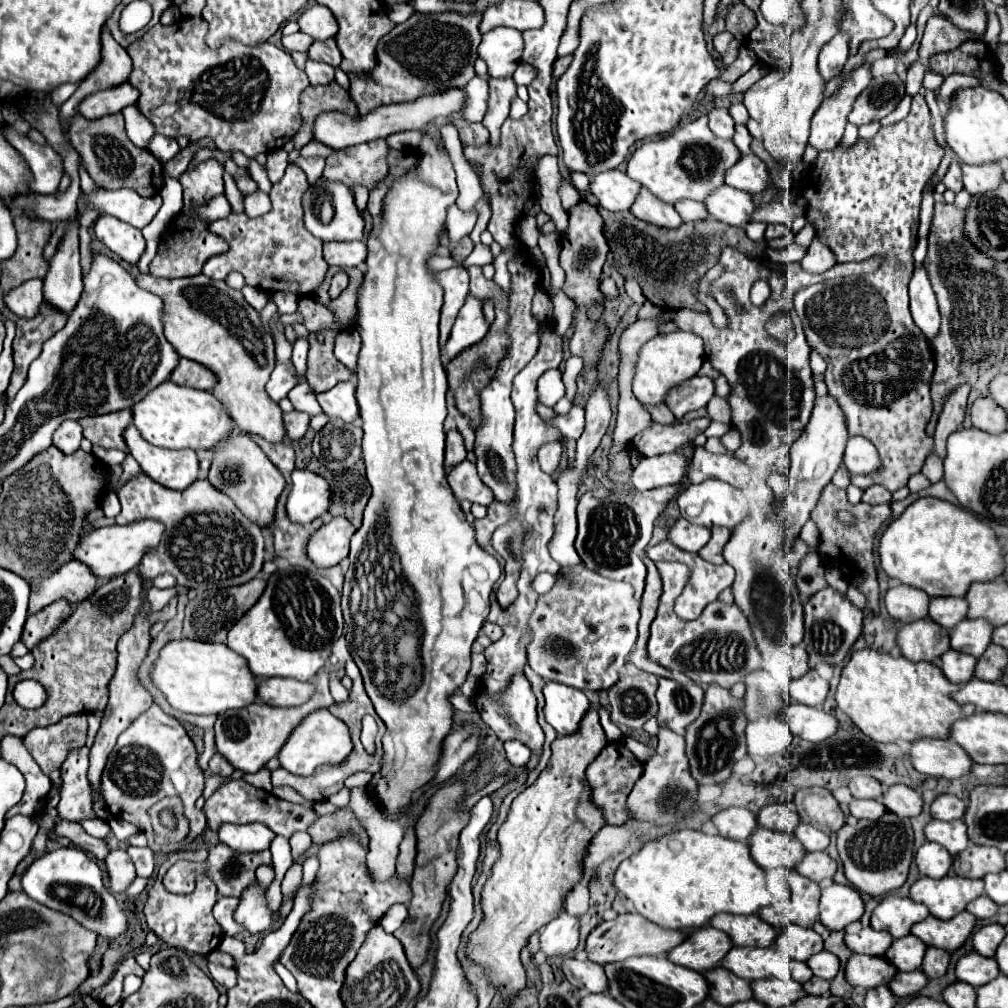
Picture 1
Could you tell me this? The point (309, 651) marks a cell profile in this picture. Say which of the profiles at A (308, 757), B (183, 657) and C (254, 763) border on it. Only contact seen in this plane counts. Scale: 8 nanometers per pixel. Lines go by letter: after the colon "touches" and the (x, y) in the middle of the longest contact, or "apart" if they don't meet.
A: apart
B: touches (243, 658)
C: touches (318, 672)

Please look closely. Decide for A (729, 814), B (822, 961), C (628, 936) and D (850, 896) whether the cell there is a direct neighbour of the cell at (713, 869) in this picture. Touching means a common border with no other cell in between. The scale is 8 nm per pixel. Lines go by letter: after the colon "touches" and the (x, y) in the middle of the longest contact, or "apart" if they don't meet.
A: touches (733, 839)
B: apart
C: touches (661, 926)
D: apart

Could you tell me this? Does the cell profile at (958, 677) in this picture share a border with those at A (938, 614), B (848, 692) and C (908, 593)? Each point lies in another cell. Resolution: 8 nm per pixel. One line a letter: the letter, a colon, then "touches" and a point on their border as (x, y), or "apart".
A: apart
B: touches (946, 676)
C: apart

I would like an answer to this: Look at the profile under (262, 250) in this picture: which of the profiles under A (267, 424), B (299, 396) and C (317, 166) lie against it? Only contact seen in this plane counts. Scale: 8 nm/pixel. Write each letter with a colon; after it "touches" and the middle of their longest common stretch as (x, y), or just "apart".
A: touches (211, 277)
B: apart
C: touches (302, 171)

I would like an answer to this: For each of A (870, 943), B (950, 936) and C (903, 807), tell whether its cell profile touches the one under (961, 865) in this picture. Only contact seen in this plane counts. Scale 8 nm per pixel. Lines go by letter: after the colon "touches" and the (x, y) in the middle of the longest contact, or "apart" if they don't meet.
A: apart
B: apart
C: apart

